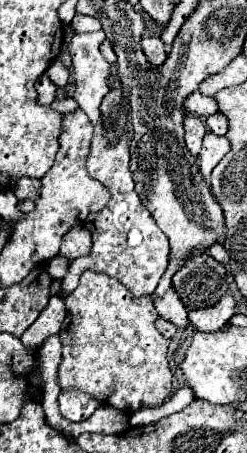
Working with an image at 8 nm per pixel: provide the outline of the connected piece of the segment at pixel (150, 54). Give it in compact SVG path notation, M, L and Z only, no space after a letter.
M148 37L148 39L142 39L142 49L144 49L144 53L146 53L146 57L148 57L148 61L152 63L152 65L162 65L164 61L166 61L166 51L164 51L164 43L162 43L162 39L160 37Z

